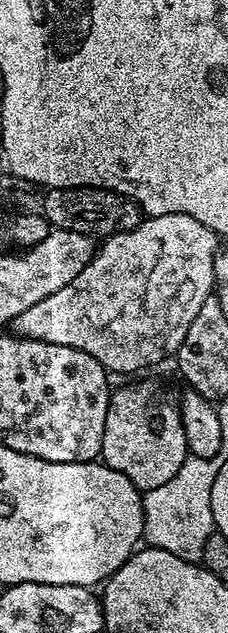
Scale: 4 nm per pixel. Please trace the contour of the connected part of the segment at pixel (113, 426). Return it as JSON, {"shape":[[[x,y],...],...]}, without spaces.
{"shape":[[[136,382],[133,386],[111,391],[100,449],[104,465],[122,472],[126,480],[133,482],[137,490],[143,492],[162,488],[162,484],[166,484],[166,480],[170,480],[174,472],[182,468],[189,456],[180,407],[164,395],[162,387],[152,382]]]}

